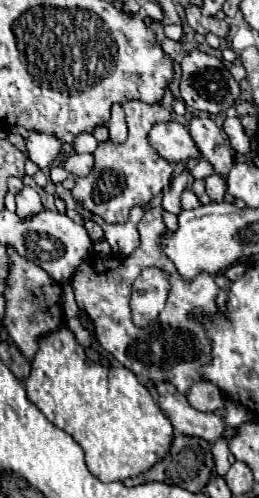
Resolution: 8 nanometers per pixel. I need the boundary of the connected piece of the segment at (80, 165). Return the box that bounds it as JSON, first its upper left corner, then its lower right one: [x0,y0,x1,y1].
[64,154,92,176]

